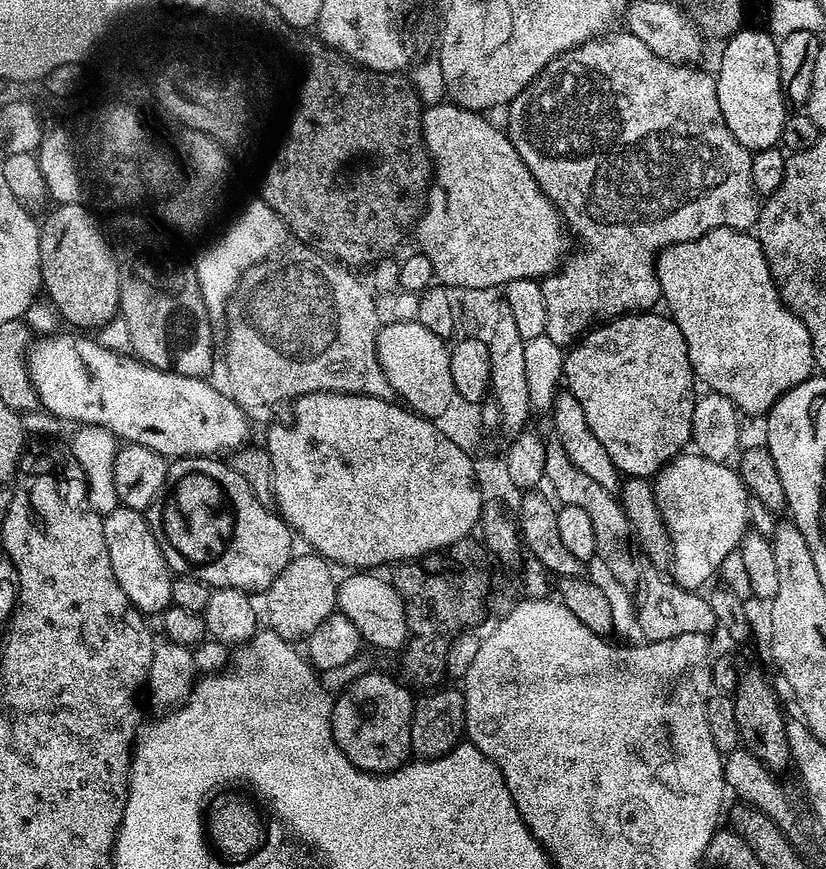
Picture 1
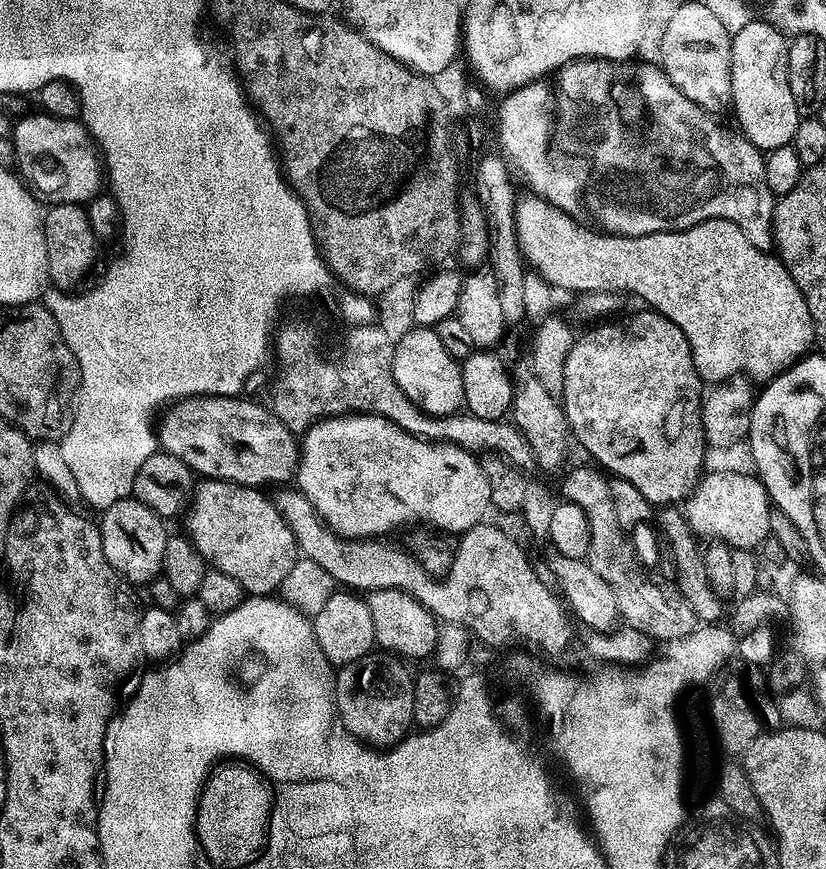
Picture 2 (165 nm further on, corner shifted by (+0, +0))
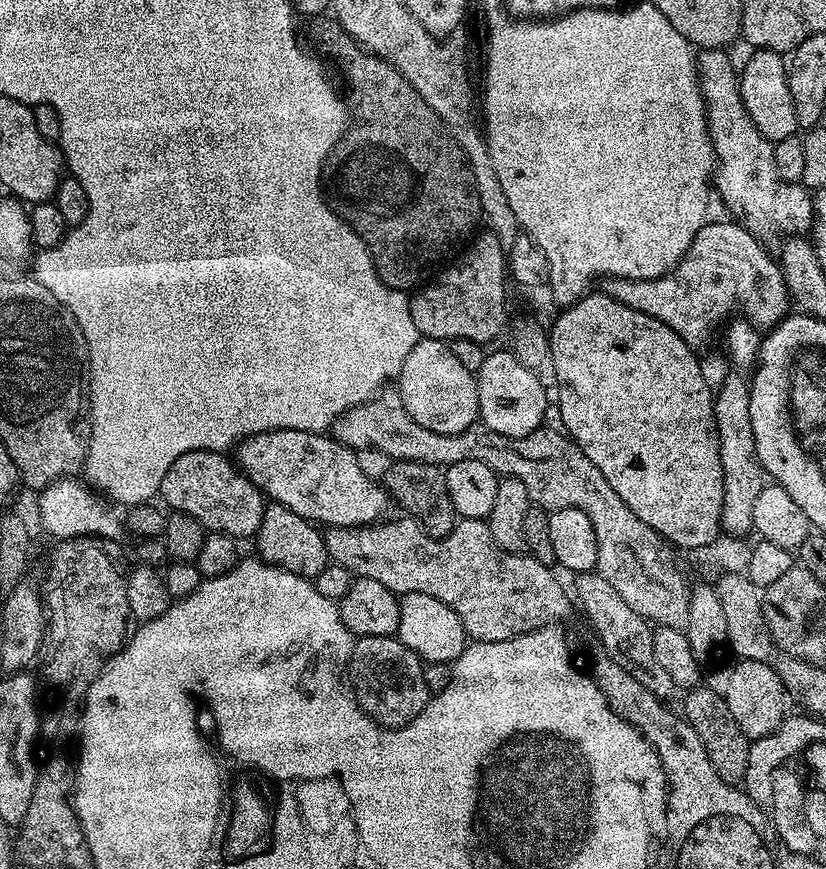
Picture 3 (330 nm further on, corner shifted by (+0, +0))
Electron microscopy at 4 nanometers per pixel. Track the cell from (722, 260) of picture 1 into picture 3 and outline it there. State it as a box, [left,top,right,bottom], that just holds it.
[602,222,790,350]

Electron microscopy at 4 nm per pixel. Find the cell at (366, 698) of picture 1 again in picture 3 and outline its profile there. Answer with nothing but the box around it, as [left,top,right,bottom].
[347,636,430,728]

